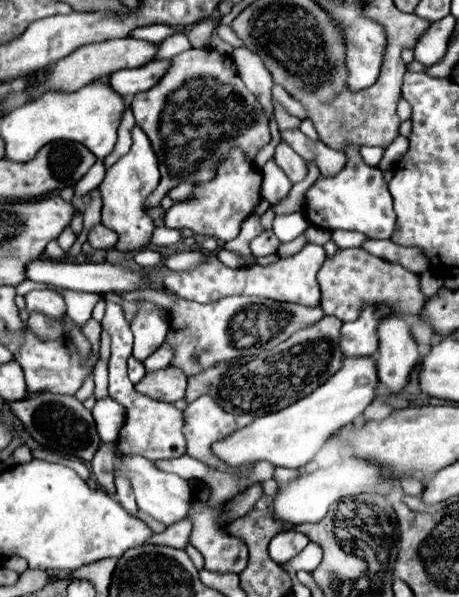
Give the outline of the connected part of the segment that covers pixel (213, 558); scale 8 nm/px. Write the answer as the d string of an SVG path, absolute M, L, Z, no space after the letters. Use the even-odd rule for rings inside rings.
M204 487L204 489L200 489L200 491L194 493L192 511L188 513L192 517L192 523L194 523L192 533L190 533L190 543L204 555L208 571L216 571L216 573L242 571L246 567L246 563L248 563L248 549L246 549L244 541L226 535L224 529L218 525L218 513L220 513L220 509L208 509L206 507L208 495L210 495L208 487Z

